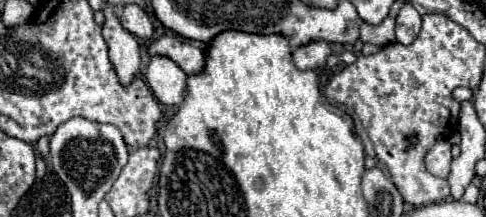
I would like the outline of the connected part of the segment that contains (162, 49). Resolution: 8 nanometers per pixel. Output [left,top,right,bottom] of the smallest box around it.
[147,36,205,74]

